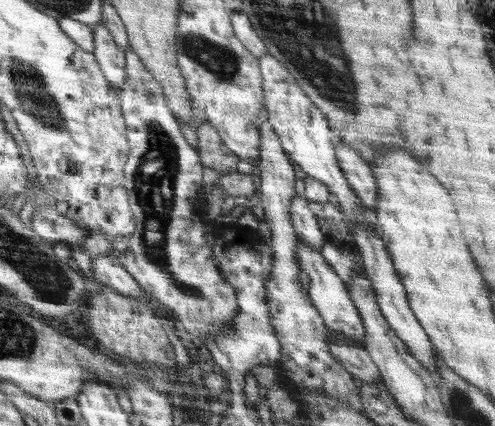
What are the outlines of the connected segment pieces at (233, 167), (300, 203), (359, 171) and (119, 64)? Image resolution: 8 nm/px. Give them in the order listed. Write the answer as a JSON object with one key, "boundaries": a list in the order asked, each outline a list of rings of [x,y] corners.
{"boundaries":[[[[210,122],[198,125],[198,150],[206,167],[212,167],[224,174],[238,173],[240,156],[223,140],[218,127]]],[[[304,194],[292,198],[291,218],[292,226],[295,227],[296,234],[300,237],[300,242],[304,242],[306,246],[320,252],[322,246],[328,241],[327,236],[320,232],[316,217],[309,209],[308,200]]],[[[339,138],[334,140],[336,157],[339,158],[340,169],[346,175],[348,183],[355,190],[356,195],[366,207],[376,209],[376,200],[379,198],[379,186],[375,174],[369,165],[356,150],[341,144]]],[[[102,22],[102,24],[94,26],[94,30],[96,30],[97,46],[94,54],[100,62],[100,66],[103,67],[108,80],[121,94],[126,86],[126,80],[128,80],[127,53],[118,46],[108,24]]]]}

